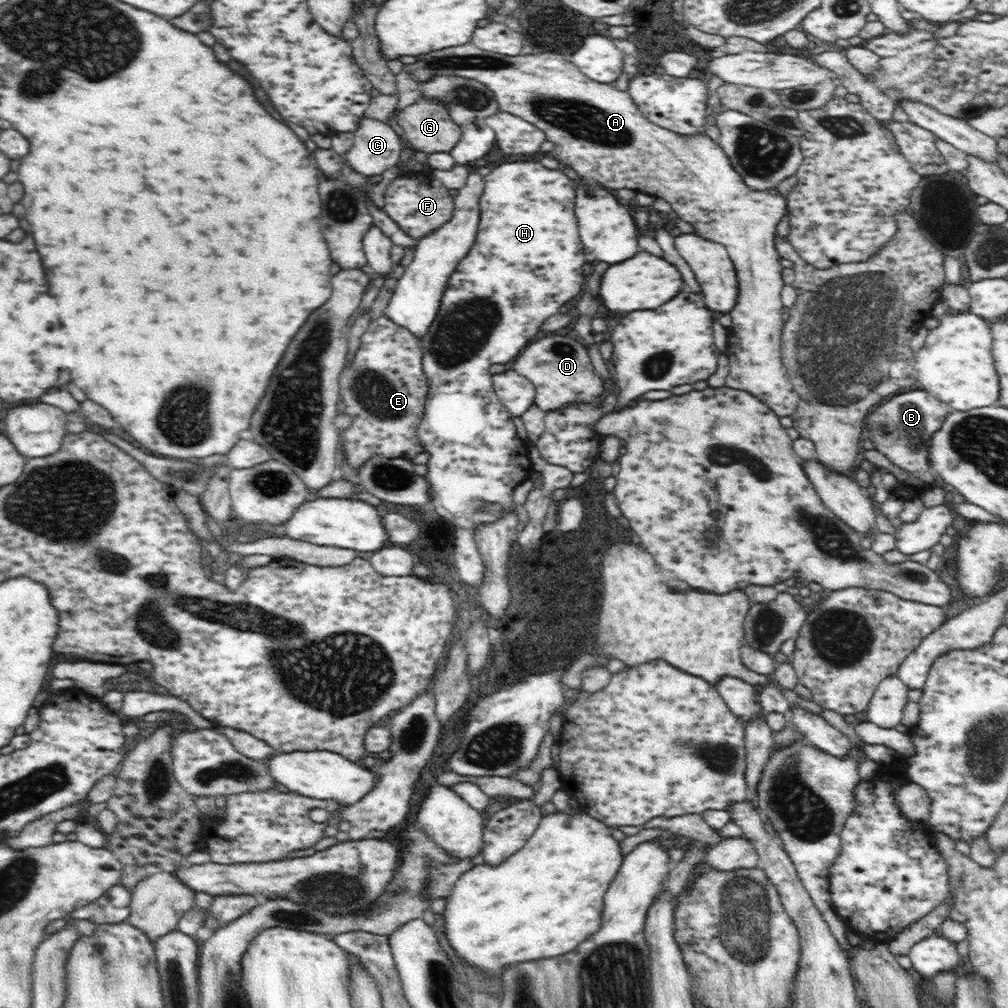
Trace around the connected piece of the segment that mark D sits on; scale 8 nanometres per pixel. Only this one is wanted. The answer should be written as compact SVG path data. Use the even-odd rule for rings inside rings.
M548 335L529 345L515 360L512 368L535 387L534 403L545 413L563 412L579 404L595 404L604 394L605 382L594 373L587 348L580 339Z

